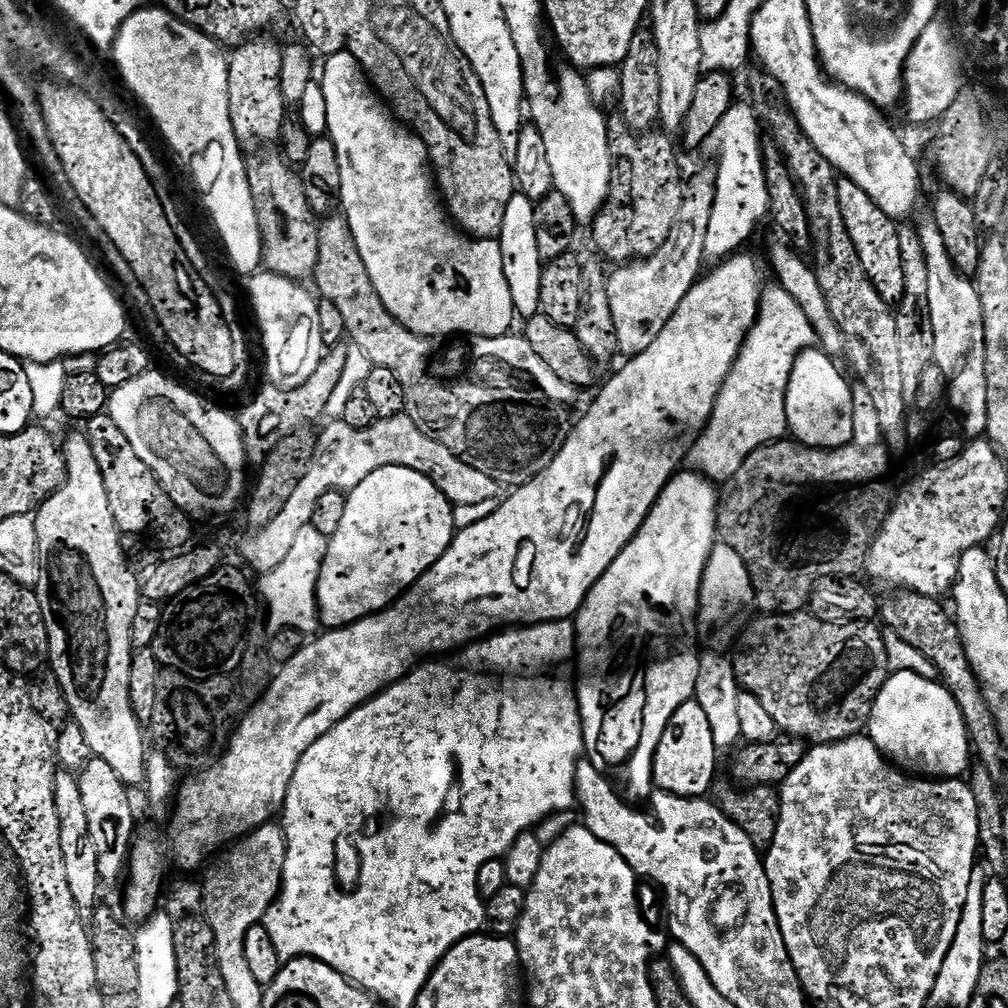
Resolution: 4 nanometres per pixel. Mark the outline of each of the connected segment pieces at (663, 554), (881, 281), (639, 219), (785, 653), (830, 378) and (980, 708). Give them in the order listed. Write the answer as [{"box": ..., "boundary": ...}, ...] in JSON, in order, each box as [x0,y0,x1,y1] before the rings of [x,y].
[{"box":[574,470,718,802],"boundary":[[[695,470],[677,471],[676,475],[668,481],[668,484],[660,491],[655,506],[650,514],[642,522],[642,526],[636,531],[630,543],[614,558],[614,562],[598,578],[598,582],[590,590],[588,597],[584,599],[584,605],[574,617],[576,625],[576,646],[578,649],[578,683],[576,684],[576,700],[580,703],[580,717],[582,718],[582,730],[584,731],[584,750],[586,758],[605,776],[609,777],[616,785],[621,796],[629,802],[640,802],[653,795],[654,781],[652,779],[652,767],[654,766],[654,754],[658,750],[658,742],[662,742],[662,734],[674,718],[674,710],[685,704],[687,700],[693,699],[696,694],[696,683],[698,682],[698,666],[700,656],[696,652],[695,644],[698,641],[698,613],[700,610],[700,587],[704,577],[704,567],[710,558],[712,548],[718,543],[716,530],[716,514],[718,511],[717,485],[707,480]]]},{"box":[837,179,906,305],"boundary":[[[837,179],[838,206],[842,206],[842,222],[846,222],[846,230],[850,234],[850,242],[854,242],[854,250],[858,250],[858,258],[862,262],[862,270],[874,282],[874,290],[882,294],[886,303],[899,305],[902,294],[906,290],[906,274],[902,274],[902,246],[900,245],[900,228],[897,221],[881,210],[853,180]]]},{"box":[590,118,686,266],"boundary":[[[623,118],[609,119],[612,181],[604,205],[590,225],[592,240],[605,261],[613,260],[613,265],[619,266],[653,256],[674,230],[678,210],[682,210],[686,176],[680,173],[672,140],[663,130],[634,134]]]},{"box":[732,610,890,745],"boundary":[[[808,610],[781,616],[760,614],[757,617],[748,629],[745,627],[739,633],[736,652],[732,656],[734,674],[741,689],[762,702],[763,709],[770,714],[781,733],[803,738],[809,745],[833,744],[861,735],[867,729],[874,702],[890,675],[884,632],[867,620],[835,624],[819,620]]]},{"box":[786,346,852,448],"boundary":[[[813,346],[800,354],[790,374],[786,390],[788,432],[799,443],[811,448],[840,448],[852,443],[852,390],[836,364],[839,363],[827,352]]]},{"box":[878,590,1006,777],"boundary":[[[896,590],[893,593],[893,596],[885,604],[883,601],[878,608],[879,619],[881,621],[884,619],[883,627],[889,632],[898,634],[898,638],[906,638],[906,642],[910,642],[914,650],[919,650],[924,657],[930,658],[930,662],[934,662],[937,677],[948,689],[954,702],[958,702],[958,710],[962,710],[962,718],[966,722],[968,739],[975,759],[982,766],[986,766],[986,770],[990,770],[992,776],[1003,777],[1006,744],[1000,737],[1000,731],[984,697],[984,691],[980,688],[966,658],[966,650],[962,646],[962,638],[953,613],[949,609],[947,612],[940,605],[943,603],[935,596],[923,596],[907,590]]]}]

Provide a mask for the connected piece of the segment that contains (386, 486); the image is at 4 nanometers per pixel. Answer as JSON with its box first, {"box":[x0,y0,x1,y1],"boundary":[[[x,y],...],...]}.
{"box":[316,466,458,630],"boundary":[[[382,466],[382,470],[374,470],[374,474],[370,474],[370,478],[358,482],[358,486],[347,493],[345,504],[346,512],[343,515],[342,522],[339,523],[338,532],[331,536],[328,541],[328,553],[321,564],[320,577],[317,580],[316,602],[320,613],[320,623],[328,630],[345,628],[347,624],[353,624],[362,618],[372,616],[375,612],[380,612],[382,609],[387,608],[415,580],[422,578],[422,574],[426,574],[426,570],[430,570],[430,566],[434,566],[434,562],[438,562],[438,558],[442,558],[442,554],[446,554],[453,536],[458,531],[458,523],[456,524],[455,516],[457,513],[454,511],[454,505],[446,498],[446,494],[442,494],[442,490],[438,490],[438,486],[434,486],[434,482],[430,482],[428,476],[418,474],[418,470],[410,470],[402,466]]]}

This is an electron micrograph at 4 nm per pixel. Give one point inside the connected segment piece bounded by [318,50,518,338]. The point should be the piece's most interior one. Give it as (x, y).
(438, 281)

